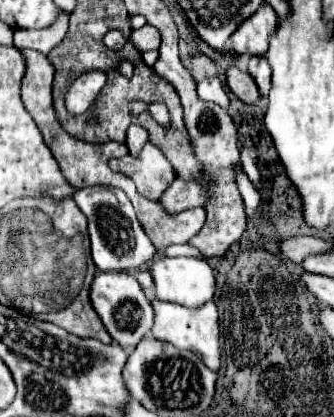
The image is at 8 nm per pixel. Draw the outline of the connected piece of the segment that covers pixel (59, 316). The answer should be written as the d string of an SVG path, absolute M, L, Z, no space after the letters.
M89 261L89 267L85 269L85 283L81 283L81 295L77 295L77 299L73 299L73 303L69 303L69 307L65 307L65 311L53 311L53 313L45 315L45 321L59 325L73 335L93 337L93 339L101 339L103 343L111 343L113 339L105 331L105 327L103 327L99 315L93 311L93 305L89 299L89 289L91 289L93 277L95 277L95 267Z

